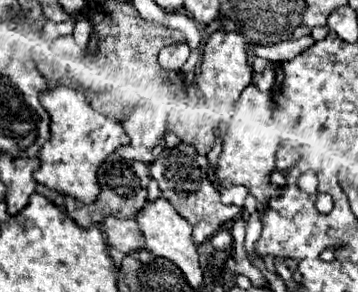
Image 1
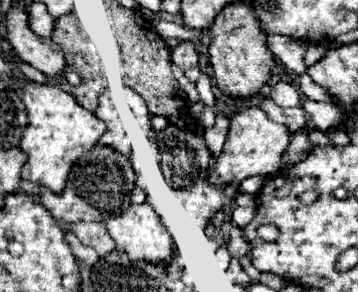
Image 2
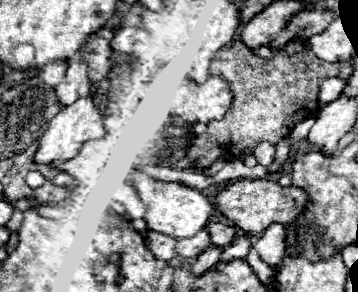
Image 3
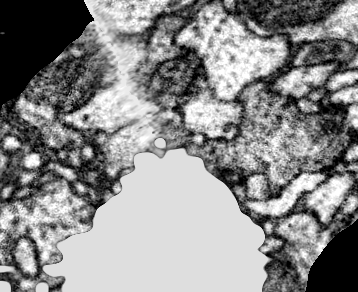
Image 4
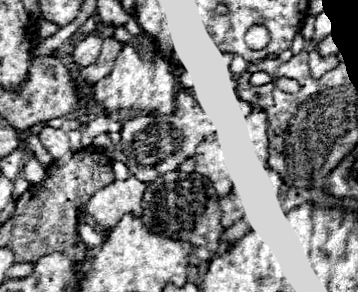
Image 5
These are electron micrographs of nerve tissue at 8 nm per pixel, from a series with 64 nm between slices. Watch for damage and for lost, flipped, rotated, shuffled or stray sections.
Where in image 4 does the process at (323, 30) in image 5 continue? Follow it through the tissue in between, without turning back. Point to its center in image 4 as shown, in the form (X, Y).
(33, 160)

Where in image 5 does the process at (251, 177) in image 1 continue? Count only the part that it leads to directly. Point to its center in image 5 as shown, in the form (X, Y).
(134, 81)

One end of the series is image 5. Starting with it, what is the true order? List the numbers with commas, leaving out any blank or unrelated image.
5, 2, 3, 4, 1

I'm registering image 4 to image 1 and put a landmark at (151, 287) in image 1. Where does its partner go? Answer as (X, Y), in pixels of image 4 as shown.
(68, 71)

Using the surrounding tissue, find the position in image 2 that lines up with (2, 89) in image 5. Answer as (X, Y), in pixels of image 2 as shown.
(246, 10)

